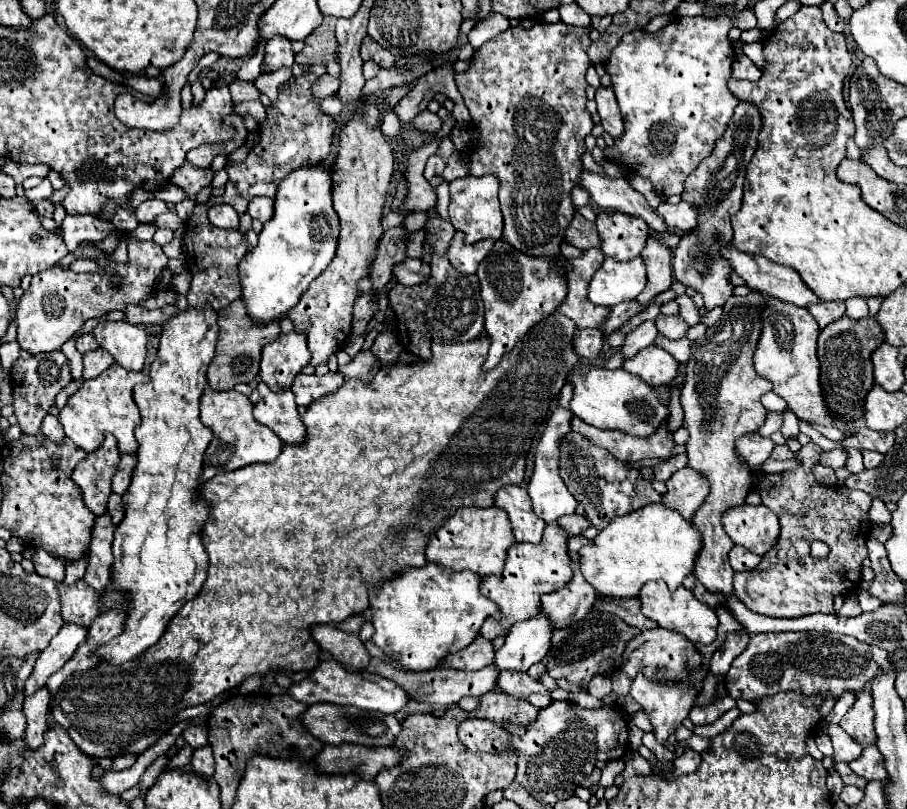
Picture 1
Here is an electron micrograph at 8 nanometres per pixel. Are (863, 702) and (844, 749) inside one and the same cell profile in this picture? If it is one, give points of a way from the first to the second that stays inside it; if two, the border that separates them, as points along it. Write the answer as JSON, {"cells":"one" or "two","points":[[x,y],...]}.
{"cells":"two","points":[[839,724],[855,741],[857,741],[857,743],[860,743],[864,748]]}

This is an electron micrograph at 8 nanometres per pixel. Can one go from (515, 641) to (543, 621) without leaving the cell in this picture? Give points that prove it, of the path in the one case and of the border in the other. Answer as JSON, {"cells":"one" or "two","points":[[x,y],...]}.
{"cells":"one","points":[[529,627]]}

